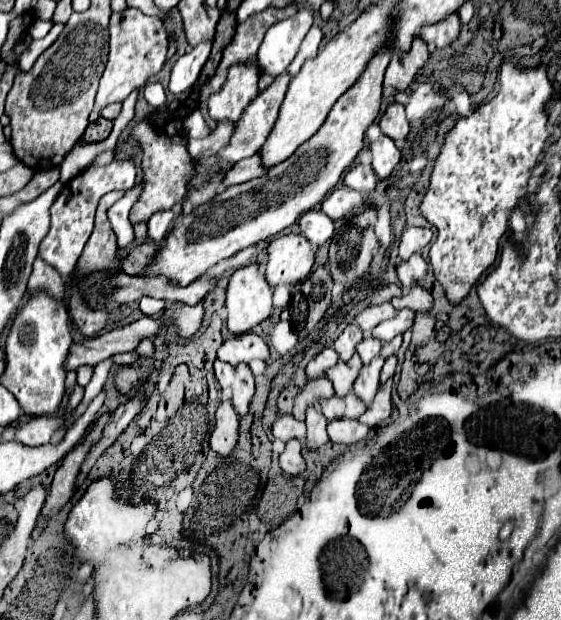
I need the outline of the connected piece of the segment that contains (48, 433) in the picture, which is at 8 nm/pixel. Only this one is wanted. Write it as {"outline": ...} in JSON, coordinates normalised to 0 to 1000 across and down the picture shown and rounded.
{"outline":[[[111,669],[93,673],[68,673],[53,676],[46,685],[39,685],[29,698],[29,711],[43,718],[82,718],[93,705],[93,698],[111,685]]]}

